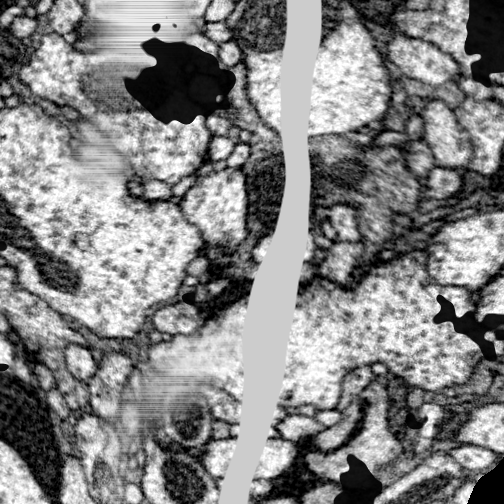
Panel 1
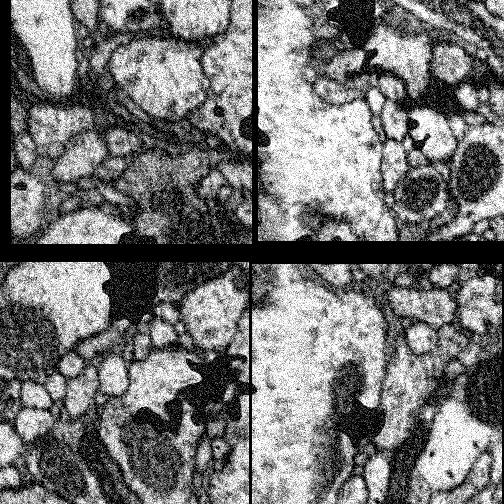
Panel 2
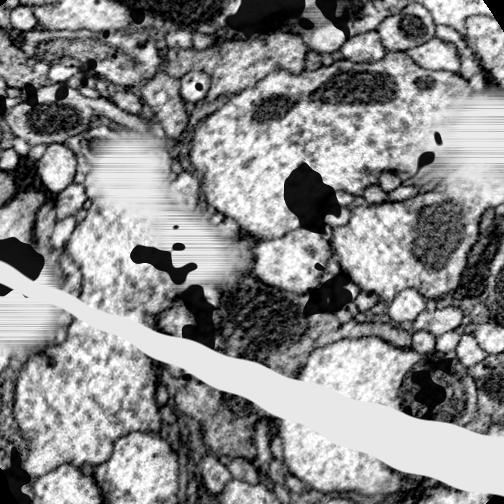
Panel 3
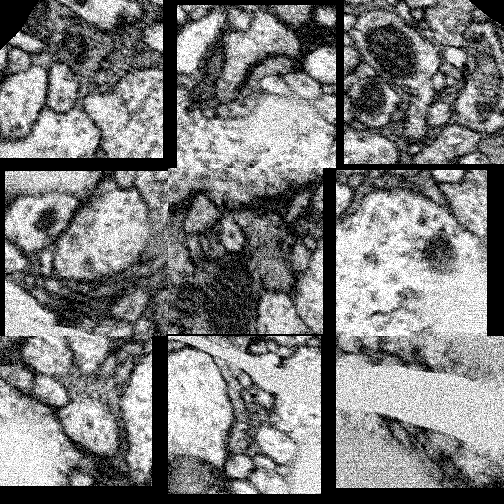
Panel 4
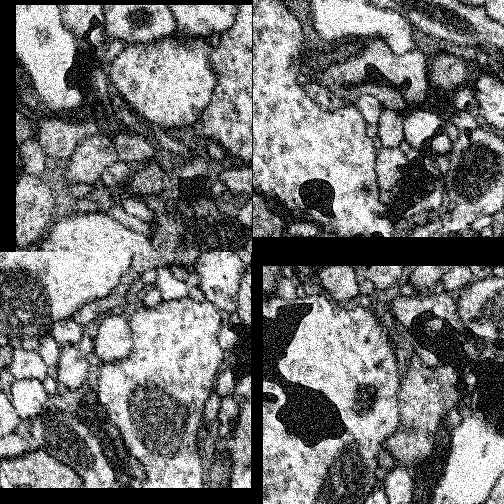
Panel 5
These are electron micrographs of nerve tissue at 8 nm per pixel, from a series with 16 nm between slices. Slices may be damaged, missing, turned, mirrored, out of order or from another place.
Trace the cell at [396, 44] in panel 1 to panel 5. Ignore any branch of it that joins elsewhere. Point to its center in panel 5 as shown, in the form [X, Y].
[31, 204]

